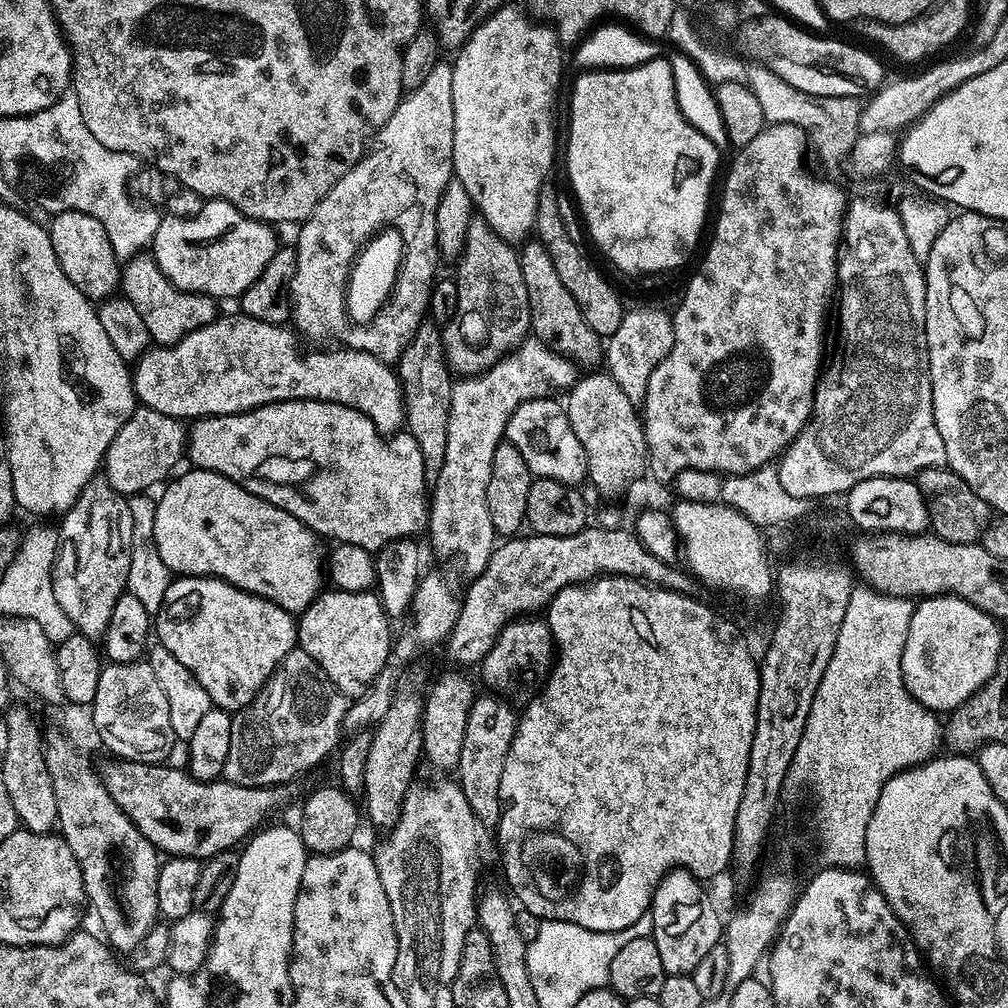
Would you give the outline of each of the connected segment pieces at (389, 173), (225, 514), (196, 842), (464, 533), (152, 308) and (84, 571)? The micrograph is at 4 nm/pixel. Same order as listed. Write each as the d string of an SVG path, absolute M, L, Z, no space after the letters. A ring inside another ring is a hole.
M451 63L436 64L434 70L426 74L426 82L401 99L396 113L376 133L374 144L299 225L300 233L294 241L296 269L288 291L292 298L290 320L293 325L296 323L295 331L301 337L340 340L336 342L371 352L382 361L396 362L408 345L405 340L398 340L400 328L396 328L392 320L384 320L384 328L369 329L368 322L354 318L350 290L354 272L368 248L388 232L402 232L396 224L396 210L414 202L440 200L447 184L454 179Z
M193 467L192 472L184 472L155 501L154 530L152 540L156 544L155 555L169 573L180 576L211 576L227 580L244 592L264 596L272 600L282 610L299 614L315 602L322 591L320 579L326 576L326 560L320 557L321 537L294 514L286 514L278 506L250 494L241 484L235 484L217 472L207 472L205 468Z
M112 760L98 768L98 775L110 798L114 798L116 805L128 815L130 822L134 822L136 829L157 850L168 856L207 858L235 849L249 833L265 823L264 815L274 811L283 802L285 791L280 786L247 788L241 784L232 784L223 778L195 780L187 771L179 772L178 769L167 768L164 764L143 764L140 760Z
M526 338L513 352L500 363L487 368L485 372L467 378L460 378L452 385L450 402L450 426L446 438L446 462L430 488L430 507L426 536L432 539L432 548L440 556L460 556L460 568L475 578L486 570L492 557L492 550L498 543L494 526L490 522L490 510L486 510L486 486L490 482L490 466L494 462L494 450L505 439L508 430L508 419L522 406L531 400L543 400L556 394L556 391L567 390L576 383L578 369L571 360L559 356L554 349L535 338Z
M148 254L133 256L123 265L119 291L127 300L134 302L142 322L146 322L146 330L150 330L152 344L156 346L176 344L183 336L206 326L218 315L217 301L213 297L174 286Z
M94 478L80 492L80 497L73 502L71 508L63 513L61 524L58 524L60 548L56 552L56 563L52 566L52 585L54 598L58 598L58 606L70 618L73 629L79 635L93 642L103 641L104 631L110 622L110 614L114 614L114 602L126 591L128 575L134 570L132 556L132 508L129 501L108 485L103 478Z

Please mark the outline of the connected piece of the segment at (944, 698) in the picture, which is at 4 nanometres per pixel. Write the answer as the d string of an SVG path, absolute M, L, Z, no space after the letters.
M941 594L921 599L912 609L910 630L906 634L906 646L902 650L900 665L906 690L931 712L951 713L953 708L970 699L996 672L996 663L1002 655L999 627L1001 625L993 617L978 610L978 606L966 602L960 596Z

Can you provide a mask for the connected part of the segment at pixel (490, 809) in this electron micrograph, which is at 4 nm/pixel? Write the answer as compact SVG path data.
M477 695L470 706L470 714L466 718L466 734L462 734L462 750L454 769L462 794L466 794L466 802L476 816L477 825L481 829L495 829L500 823L502 805L500 802L500 779L502 766L510 748L513 734L516 733L517 713L512 713L508 704L495 700L495 695Z

